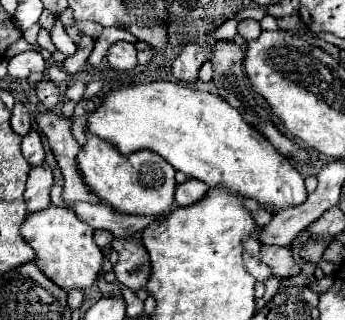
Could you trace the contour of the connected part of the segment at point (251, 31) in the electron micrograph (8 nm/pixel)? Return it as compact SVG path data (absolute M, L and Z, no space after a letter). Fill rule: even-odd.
M245 18L245 20L241 20L241 22L239 22L237 32L243 36L243 40L251 42L251 40L259 38L259 34L261 34L261 26L259 26L259 22L257 22L257 20Z

